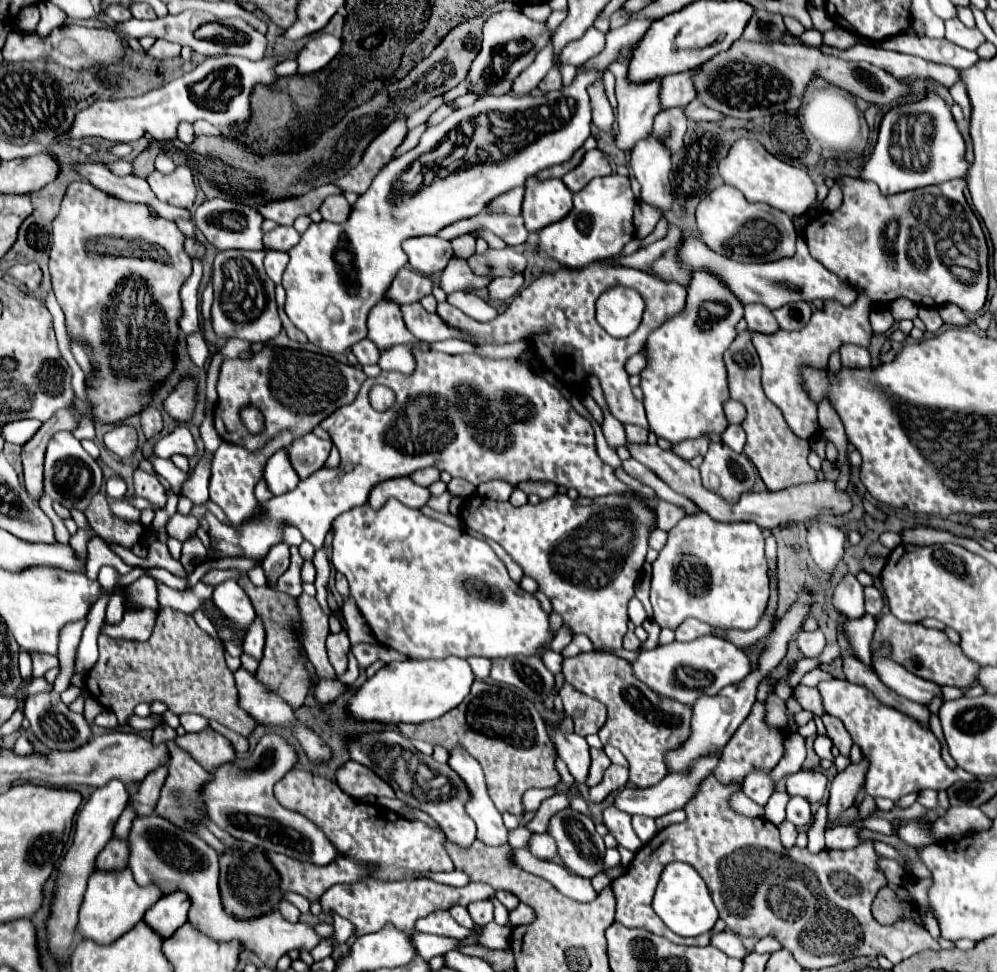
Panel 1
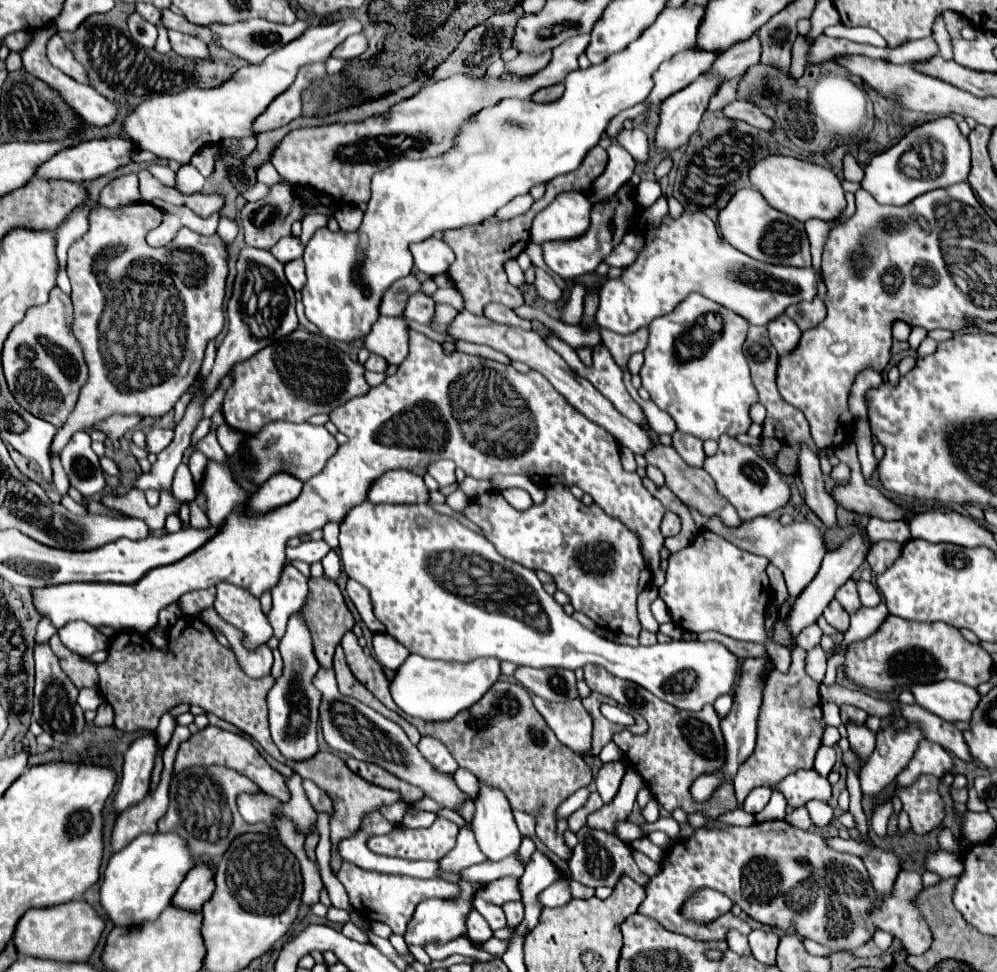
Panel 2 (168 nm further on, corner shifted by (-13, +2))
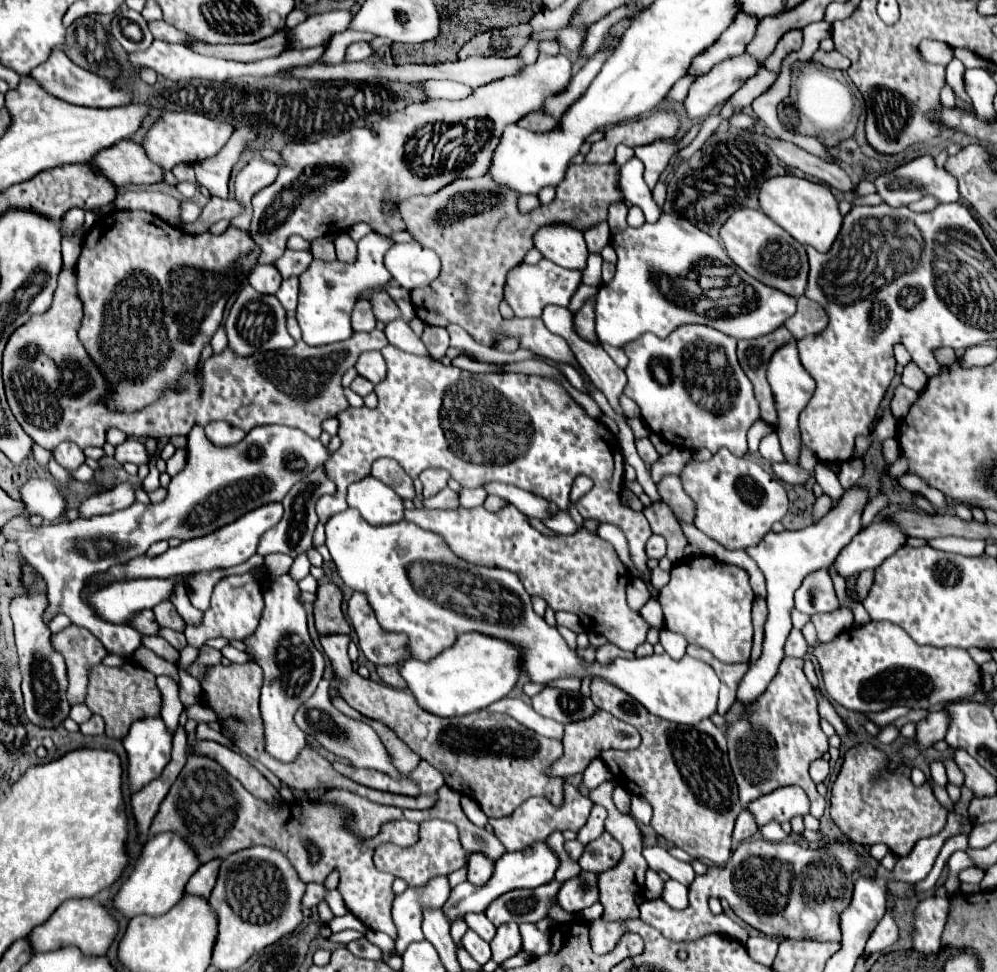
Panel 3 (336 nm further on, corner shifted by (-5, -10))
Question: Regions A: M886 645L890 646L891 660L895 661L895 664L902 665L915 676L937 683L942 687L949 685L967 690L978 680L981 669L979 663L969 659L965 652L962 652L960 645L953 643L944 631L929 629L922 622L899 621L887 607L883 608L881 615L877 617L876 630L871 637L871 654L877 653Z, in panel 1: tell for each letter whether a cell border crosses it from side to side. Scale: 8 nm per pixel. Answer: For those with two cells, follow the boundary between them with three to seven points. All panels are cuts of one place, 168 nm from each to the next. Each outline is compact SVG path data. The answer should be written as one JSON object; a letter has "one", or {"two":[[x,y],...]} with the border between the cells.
{"A":"one"}

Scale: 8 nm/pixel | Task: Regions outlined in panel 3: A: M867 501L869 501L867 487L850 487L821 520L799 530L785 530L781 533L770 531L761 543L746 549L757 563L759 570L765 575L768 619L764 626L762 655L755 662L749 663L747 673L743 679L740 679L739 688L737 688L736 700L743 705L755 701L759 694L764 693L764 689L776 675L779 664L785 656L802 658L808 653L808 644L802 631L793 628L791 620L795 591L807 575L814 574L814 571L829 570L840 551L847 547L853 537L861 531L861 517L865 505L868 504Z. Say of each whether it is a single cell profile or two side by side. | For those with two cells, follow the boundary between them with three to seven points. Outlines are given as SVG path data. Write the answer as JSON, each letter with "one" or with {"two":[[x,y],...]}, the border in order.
{"A":{"two":[[792,627],[783,645],[783,652],[786,655]]}}

